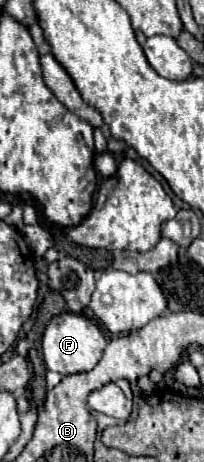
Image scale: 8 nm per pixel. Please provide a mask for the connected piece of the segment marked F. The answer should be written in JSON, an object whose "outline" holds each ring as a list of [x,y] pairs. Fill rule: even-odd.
{"outline":[[[62,312],[54,316],[42,336],[42,348],[44,348],[44,364],[48,370],[60,372],[60,374],[76,374],[76,372],[88,372],[92,370],[106,346],[106,338],[100,332],[100,328],[88,320],[84,314],[72,314],[72,312]]]}

